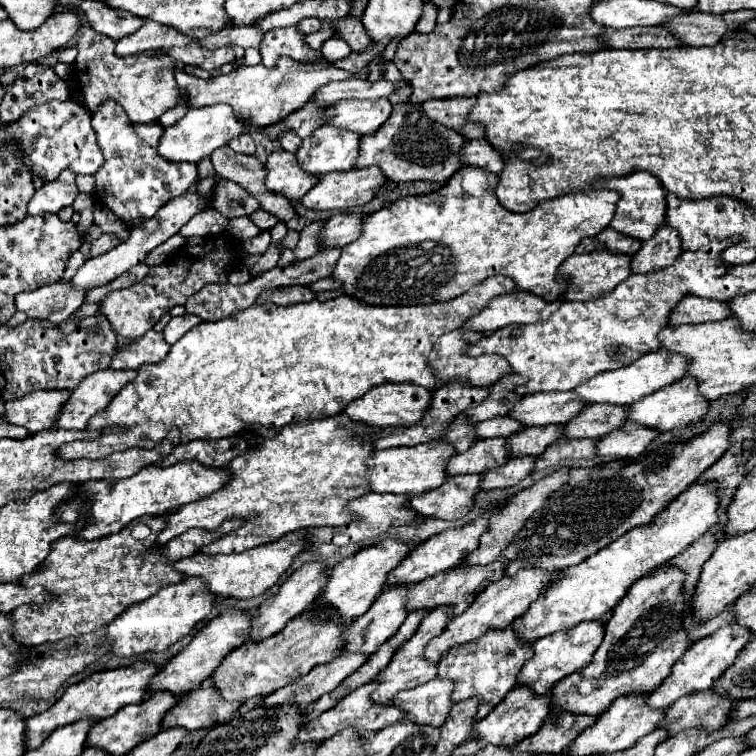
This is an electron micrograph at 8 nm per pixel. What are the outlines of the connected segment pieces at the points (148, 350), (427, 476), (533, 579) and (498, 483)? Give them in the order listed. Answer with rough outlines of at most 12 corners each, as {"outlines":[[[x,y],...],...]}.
{"outlines":[[[152,329],[120,347],[110,367],[138,369],[162,361],[170,351],[164,335]],[[442,439],[376,451],[370,491],[416,495],[448,479]],[[520,569],[478,593],[424,657],[506,629],[556,573]],[[514,457],[486,471],[480,489],[514,487],[534,471],[536,457]]]}

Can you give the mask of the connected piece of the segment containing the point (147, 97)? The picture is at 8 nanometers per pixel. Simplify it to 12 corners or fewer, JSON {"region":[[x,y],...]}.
{"region":[[92,29],[74,69],[92,77],[86,107],[104,99],[132,123],[180,103],[174,59],[154,49],[118,57]]}

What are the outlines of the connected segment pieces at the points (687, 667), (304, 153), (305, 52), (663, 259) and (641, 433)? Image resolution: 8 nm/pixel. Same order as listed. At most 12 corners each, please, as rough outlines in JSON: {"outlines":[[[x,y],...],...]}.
{"outlines":[[[726,625],[690,645],[646,705],[706,691],[754,635]],[[322,125],[302,141],[298,165],[318,177],[348,171],[358,133]],[[296,27],[272,29],[258,47],[262,65],[274,67],[280,57],[318,61],[320,51],[304,43]],[[660,227],[632,257],[634,273],[672,265],[682,253],[674,227]],[[642,423],[600,437],[598,455],[636,459],[660,435]]]}

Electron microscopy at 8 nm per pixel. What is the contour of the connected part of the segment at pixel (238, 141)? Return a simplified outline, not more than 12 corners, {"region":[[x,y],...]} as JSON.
{"region":[[248,133],[228,143],[232,151],[254,155],[254,139]]}

